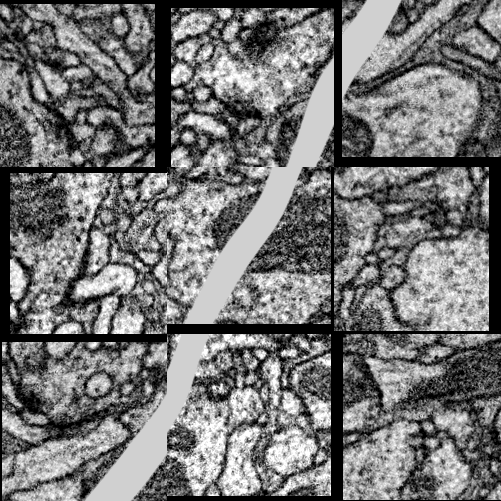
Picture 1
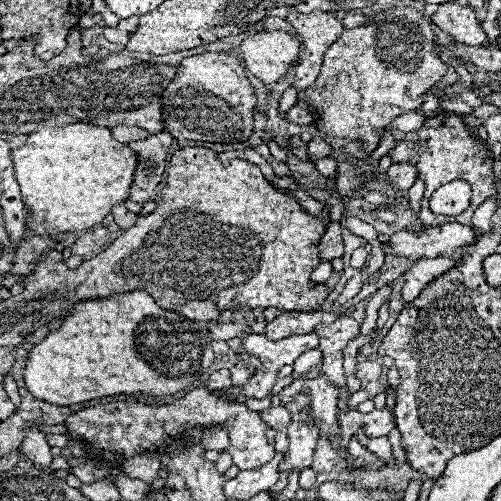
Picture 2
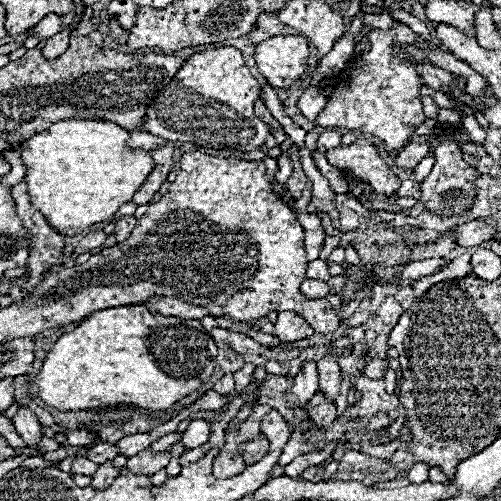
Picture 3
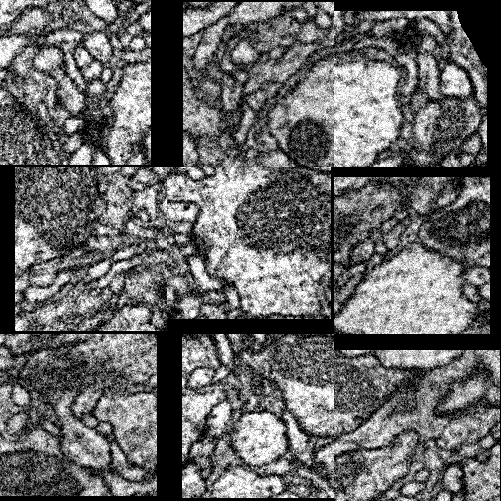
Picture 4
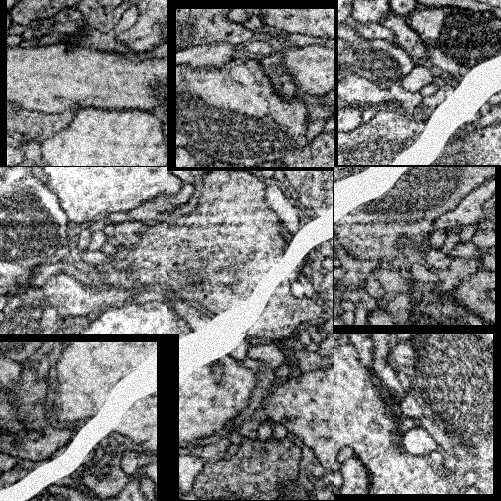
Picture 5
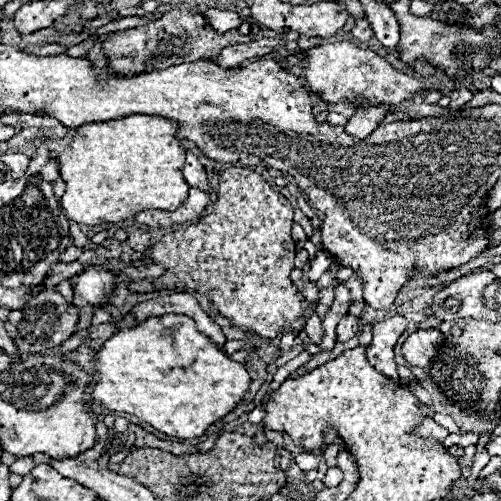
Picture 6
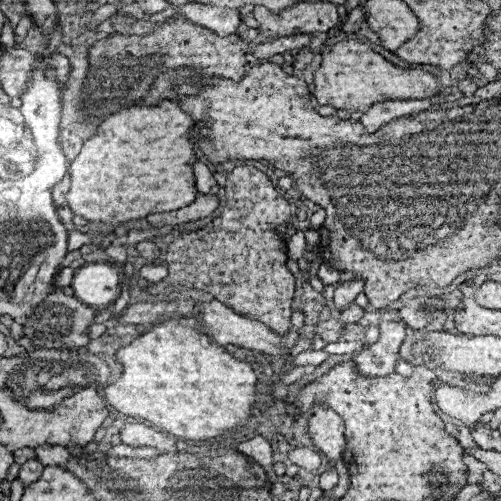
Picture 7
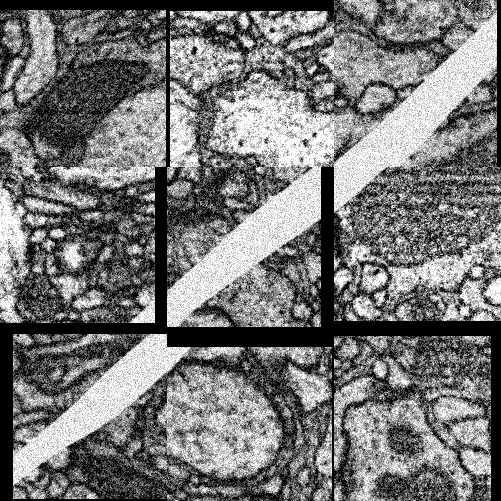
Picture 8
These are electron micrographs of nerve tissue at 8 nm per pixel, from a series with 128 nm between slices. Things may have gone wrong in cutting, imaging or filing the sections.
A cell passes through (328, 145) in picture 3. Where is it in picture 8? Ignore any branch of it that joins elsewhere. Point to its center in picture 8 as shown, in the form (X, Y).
(379, 96)

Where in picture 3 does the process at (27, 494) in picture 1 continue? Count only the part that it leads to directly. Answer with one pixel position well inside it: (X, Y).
(454, 12)

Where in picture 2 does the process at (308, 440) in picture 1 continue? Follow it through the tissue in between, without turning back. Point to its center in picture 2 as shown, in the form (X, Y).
(268, 55)

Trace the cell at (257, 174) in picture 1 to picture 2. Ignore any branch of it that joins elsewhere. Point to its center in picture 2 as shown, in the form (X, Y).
(198, 311)

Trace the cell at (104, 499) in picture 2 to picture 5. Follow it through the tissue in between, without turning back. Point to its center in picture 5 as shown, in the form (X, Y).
(105, 486)

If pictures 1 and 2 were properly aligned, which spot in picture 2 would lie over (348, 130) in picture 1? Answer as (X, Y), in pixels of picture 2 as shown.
(152, 350)

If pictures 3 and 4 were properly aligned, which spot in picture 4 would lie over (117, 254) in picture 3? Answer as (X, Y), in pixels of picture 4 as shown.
(369, 230)

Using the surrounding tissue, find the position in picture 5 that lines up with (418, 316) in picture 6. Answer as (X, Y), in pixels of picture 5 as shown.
(416, 313)

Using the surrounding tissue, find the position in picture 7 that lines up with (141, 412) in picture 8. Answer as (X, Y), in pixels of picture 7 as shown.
(112, 396)

